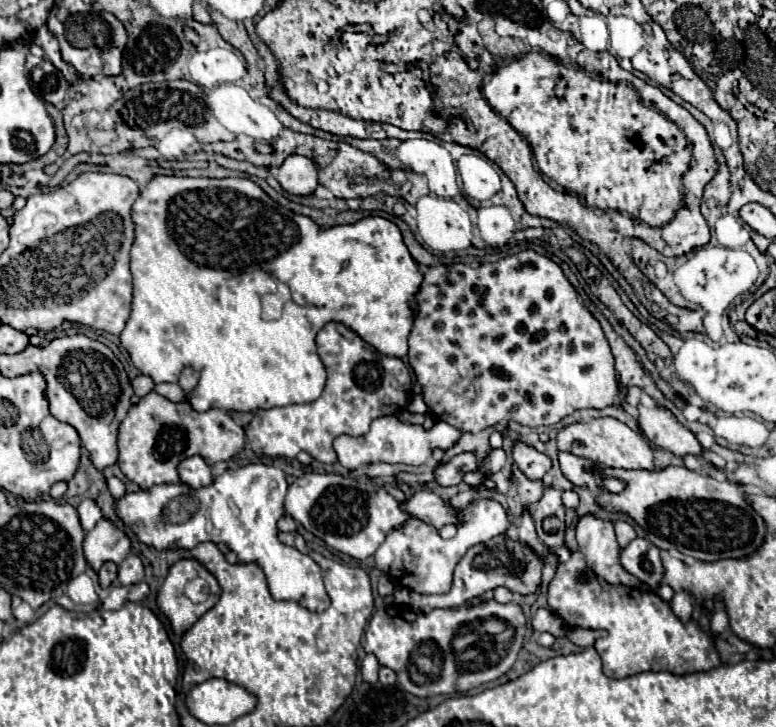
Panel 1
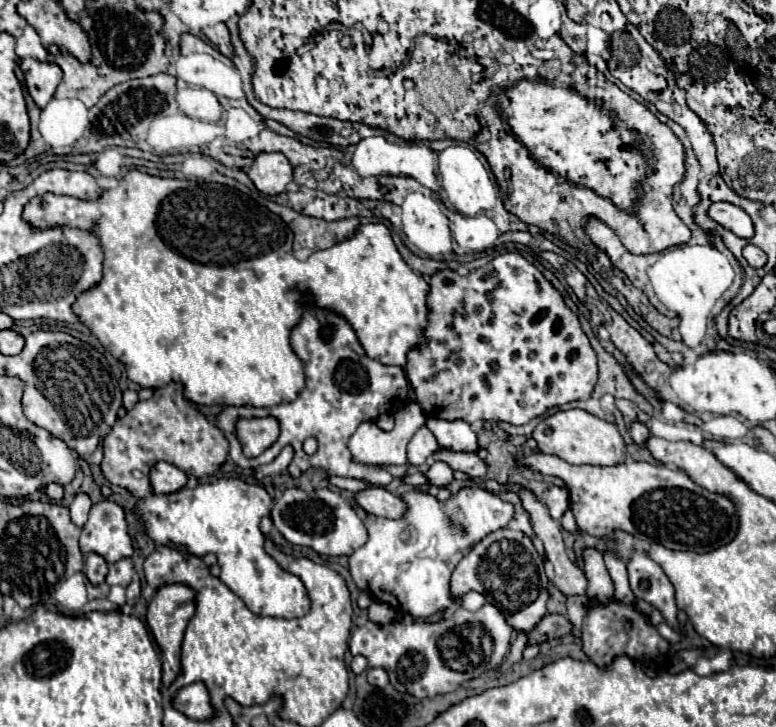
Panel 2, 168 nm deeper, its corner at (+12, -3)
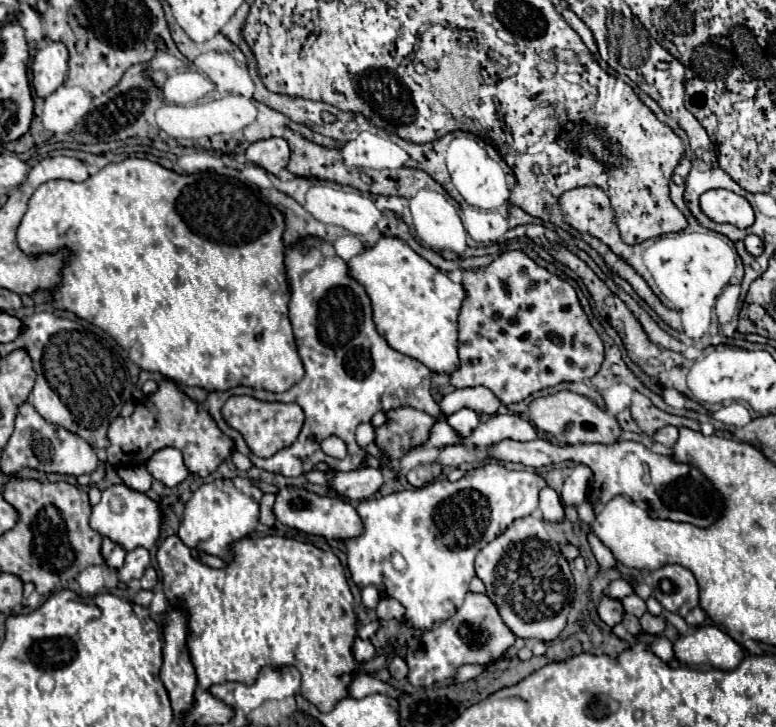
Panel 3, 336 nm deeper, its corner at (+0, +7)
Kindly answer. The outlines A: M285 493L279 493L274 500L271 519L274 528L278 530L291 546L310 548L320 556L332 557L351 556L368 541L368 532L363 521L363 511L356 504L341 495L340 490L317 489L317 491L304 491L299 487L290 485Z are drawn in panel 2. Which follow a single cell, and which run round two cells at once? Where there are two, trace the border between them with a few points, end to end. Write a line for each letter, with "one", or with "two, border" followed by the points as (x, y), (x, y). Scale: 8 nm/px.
A: one

